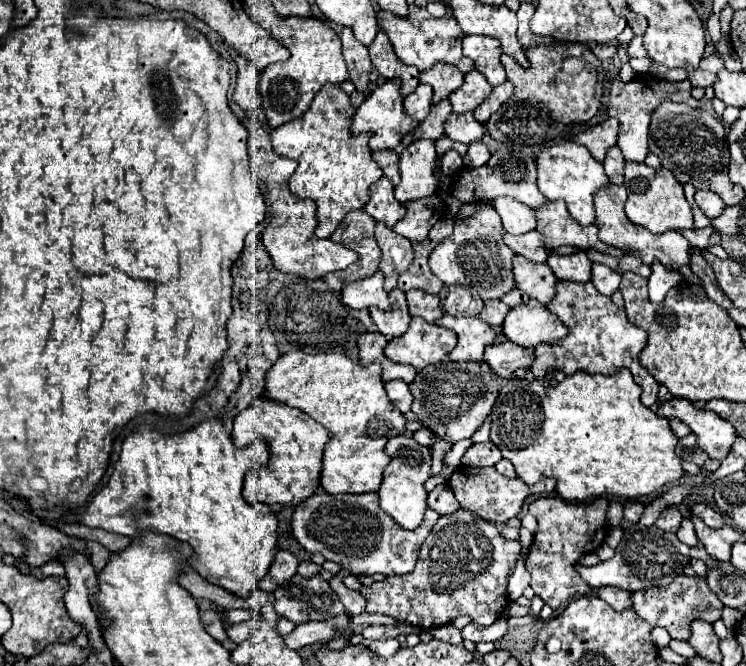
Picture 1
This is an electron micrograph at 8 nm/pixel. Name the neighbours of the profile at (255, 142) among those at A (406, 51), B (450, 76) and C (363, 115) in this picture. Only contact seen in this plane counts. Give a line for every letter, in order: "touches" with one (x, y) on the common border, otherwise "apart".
A: apart
B: apart
C: apart

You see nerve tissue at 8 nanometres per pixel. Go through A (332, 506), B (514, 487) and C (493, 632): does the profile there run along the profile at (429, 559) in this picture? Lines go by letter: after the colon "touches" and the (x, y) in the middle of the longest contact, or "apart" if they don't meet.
A: touches (419, 551)
B: touches (478, 515)
C: touches (488, 625)

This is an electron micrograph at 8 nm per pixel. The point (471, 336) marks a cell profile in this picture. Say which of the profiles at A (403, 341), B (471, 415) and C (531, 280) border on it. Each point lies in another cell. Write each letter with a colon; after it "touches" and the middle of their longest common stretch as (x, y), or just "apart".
A: touches (453, 331)
B: touches (463, 360)
C: apart

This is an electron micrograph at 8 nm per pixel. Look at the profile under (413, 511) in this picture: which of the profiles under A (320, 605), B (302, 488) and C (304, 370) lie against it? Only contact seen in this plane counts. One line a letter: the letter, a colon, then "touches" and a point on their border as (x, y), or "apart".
A: apart
B: apart
C: touches (388, 458)

